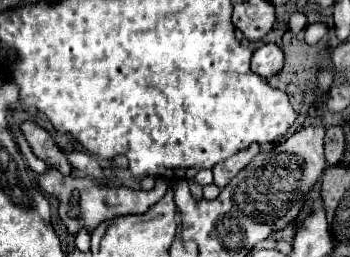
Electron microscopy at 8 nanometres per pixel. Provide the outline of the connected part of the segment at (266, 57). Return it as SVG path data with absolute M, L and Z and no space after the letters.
M268 43L268 45L262 45L260 49L254 51L254 57L252 57L252 71L264 79L276 75L280 69L282 69L282 63L284 63L284 53L280 47Z

